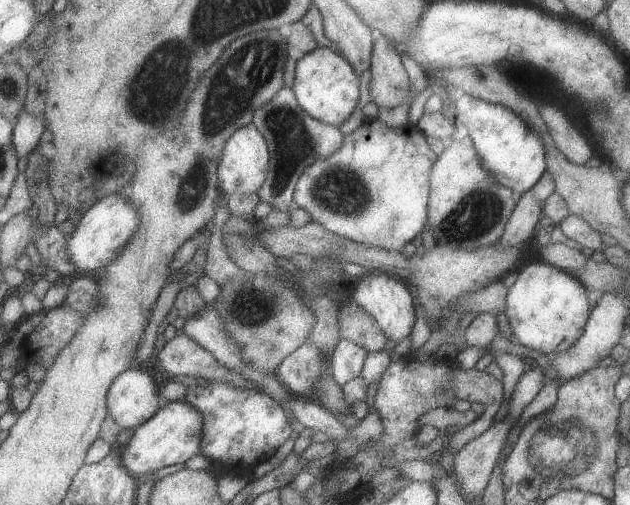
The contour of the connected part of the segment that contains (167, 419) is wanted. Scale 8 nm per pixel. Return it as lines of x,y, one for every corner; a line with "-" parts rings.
185,401
171,402
161,408
160,414
147,425
136,430
136,435
123,448
125,468
136,477
150,476
162,468
187,463
201,453
204,445
205,416
193,404

